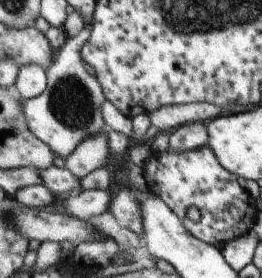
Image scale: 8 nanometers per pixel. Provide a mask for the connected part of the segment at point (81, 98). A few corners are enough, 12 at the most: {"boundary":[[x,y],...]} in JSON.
{"boundary":[[90,23],[55,55],[25,101],[30,130],[66,159],[106,124],[86,71]]}

